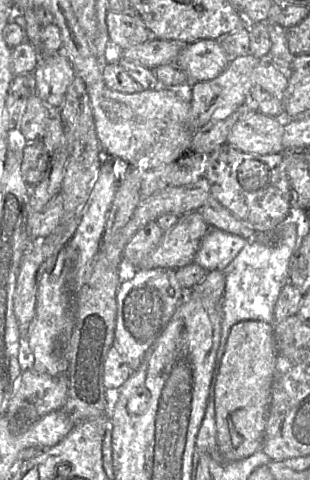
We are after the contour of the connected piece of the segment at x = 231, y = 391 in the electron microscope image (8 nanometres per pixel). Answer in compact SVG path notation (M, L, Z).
M241 321L230 330L215 384L215 427L219 452L227 461L247 458L262 448L275 375L274 324Z

